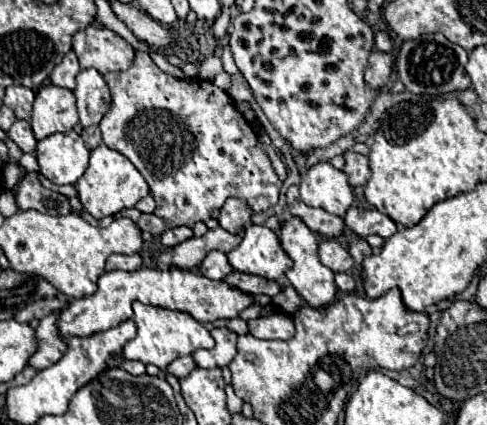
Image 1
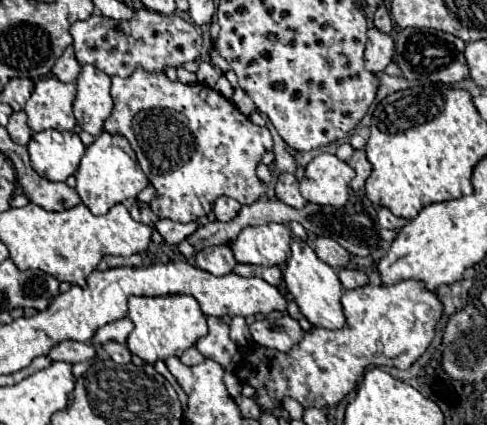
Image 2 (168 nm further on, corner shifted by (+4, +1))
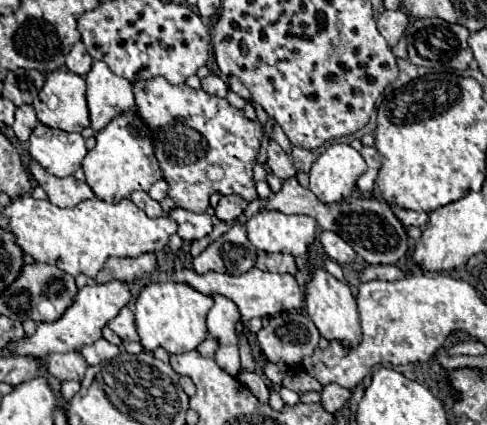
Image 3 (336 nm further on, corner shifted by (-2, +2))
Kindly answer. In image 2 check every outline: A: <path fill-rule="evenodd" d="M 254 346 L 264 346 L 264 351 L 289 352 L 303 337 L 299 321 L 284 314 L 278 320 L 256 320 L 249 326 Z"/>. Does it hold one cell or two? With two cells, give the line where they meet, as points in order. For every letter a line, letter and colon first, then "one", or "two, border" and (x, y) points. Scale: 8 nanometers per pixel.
A: one

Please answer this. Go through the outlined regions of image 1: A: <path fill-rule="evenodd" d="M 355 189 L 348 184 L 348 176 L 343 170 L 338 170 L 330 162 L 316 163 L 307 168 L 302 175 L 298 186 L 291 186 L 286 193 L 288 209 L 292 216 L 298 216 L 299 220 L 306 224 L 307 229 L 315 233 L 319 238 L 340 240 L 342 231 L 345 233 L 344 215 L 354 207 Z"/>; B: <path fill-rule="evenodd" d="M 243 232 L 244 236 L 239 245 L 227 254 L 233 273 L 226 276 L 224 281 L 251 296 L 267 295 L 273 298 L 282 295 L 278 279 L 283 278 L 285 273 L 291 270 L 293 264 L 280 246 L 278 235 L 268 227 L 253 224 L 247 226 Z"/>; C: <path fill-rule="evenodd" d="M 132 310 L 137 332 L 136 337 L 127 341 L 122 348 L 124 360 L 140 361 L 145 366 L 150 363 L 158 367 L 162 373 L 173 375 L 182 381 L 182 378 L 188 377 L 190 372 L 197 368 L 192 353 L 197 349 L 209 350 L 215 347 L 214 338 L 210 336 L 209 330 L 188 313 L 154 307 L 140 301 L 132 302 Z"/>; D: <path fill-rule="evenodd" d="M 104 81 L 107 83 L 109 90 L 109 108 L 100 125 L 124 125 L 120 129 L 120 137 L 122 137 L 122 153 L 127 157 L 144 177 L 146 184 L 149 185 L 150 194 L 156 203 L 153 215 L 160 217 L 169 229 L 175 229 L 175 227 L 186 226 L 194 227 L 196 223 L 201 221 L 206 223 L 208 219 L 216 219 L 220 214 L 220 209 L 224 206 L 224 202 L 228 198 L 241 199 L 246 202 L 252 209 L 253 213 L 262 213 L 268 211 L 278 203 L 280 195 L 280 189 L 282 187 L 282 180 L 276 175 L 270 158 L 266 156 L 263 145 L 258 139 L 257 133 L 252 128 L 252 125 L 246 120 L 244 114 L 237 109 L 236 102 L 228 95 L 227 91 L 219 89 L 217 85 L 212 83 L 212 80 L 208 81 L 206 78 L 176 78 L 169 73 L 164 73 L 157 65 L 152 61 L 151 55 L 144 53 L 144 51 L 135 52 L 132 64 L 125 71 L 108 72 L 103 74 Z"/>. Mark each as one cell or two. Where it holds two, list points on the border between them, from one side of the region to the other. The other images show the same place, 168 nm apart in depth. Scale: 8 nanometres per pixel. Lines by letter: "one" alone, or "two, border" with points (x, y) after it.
A: two, border (298, 186), (300, 198), (305, 204), (323, 208), (342, 218)
B: two, border (233, 271), (239, 270), (249, 274), (257, 274), (277, 282)
C: two, border (190, 356), (188, 354), (178, 356), (165, 369), (166, 372)
D: one

